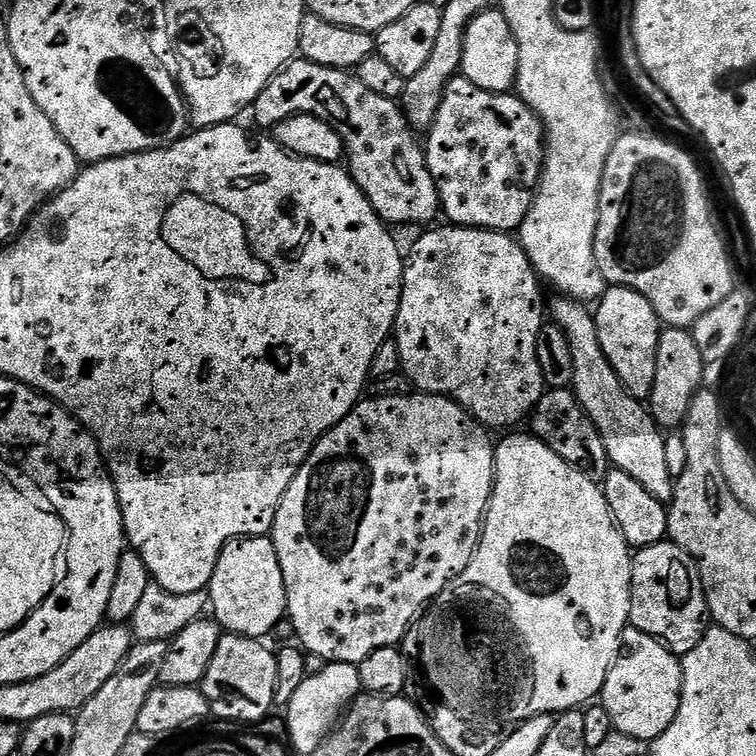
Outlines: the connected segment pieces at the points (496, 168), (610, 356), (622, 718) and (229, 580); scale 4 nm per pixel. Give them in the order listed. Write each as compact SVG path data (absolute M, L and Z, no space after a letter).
M457 74L445 86L436 117L430 123L424 160L434 182L441 213L461 228L488 228L492 232L515 233L532 209L546 155L546 133L539 116L516 94L487 92Z
M608 286L595 305L594 319L598 342L629 396L651 397L656 373L656 351L662 331L654 306L650 306L647 298L632 288Z
M625 627L622 632L622 651L613 659L602 689L602 703L610 714L613 729L622 734L630 734L630 738L641 742L657 740L678 714L683 673L681 657L667 644L654 639L650 634L639 632L637 628Z
M241 536L239 540L228 541L220 551L206 595L211 615L225 633L249 636L258 641L268 638L264 636L271 637L288 611L286 586L271 539L268 536Z

